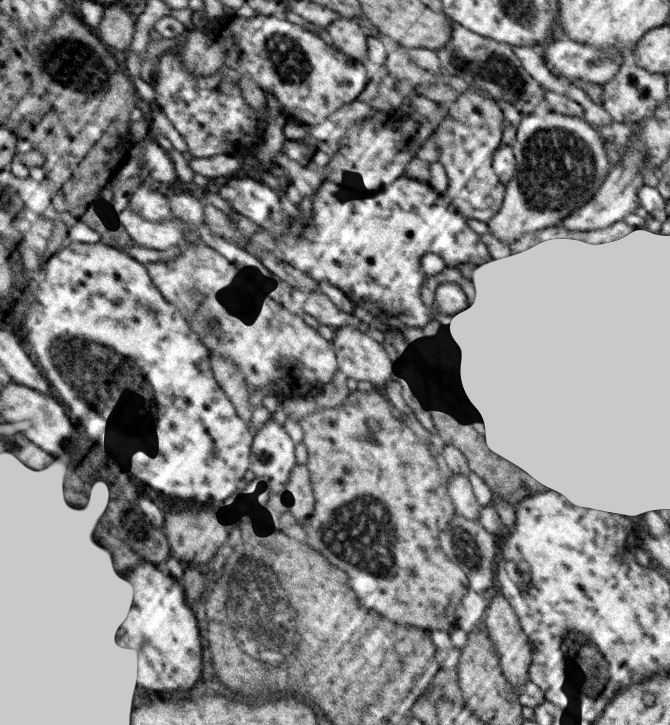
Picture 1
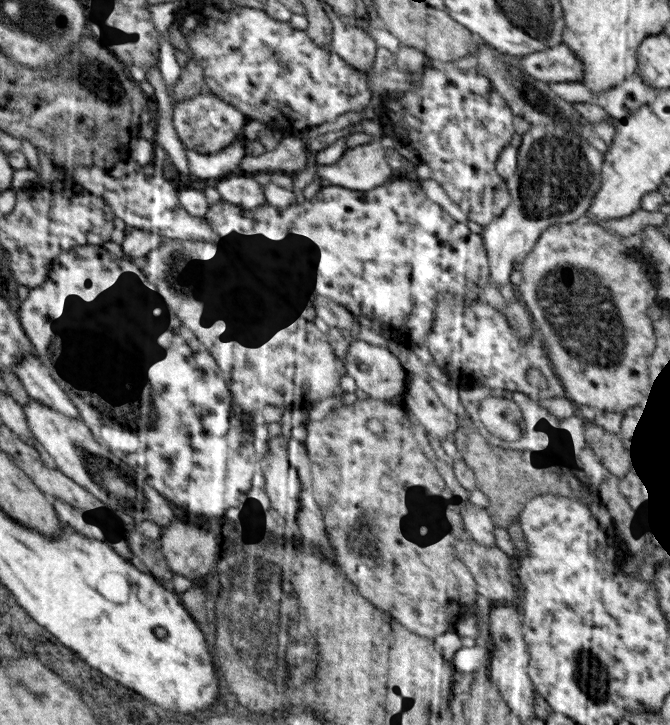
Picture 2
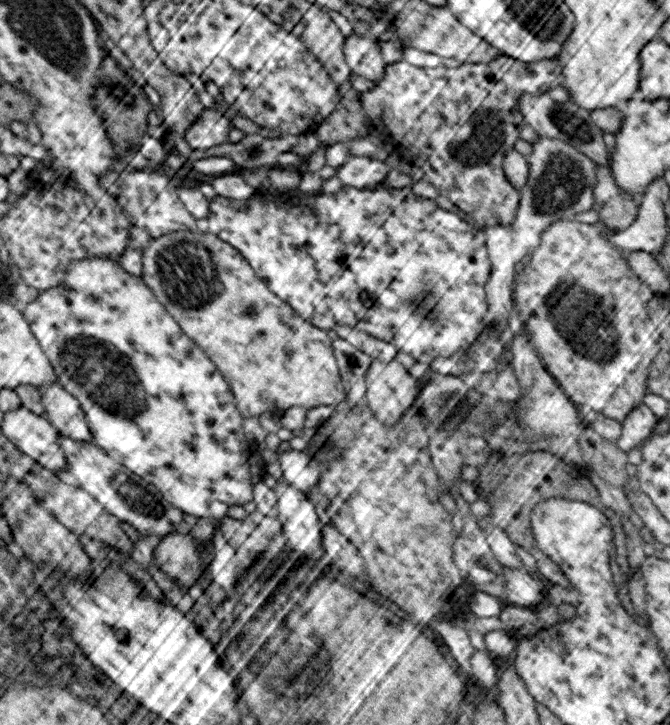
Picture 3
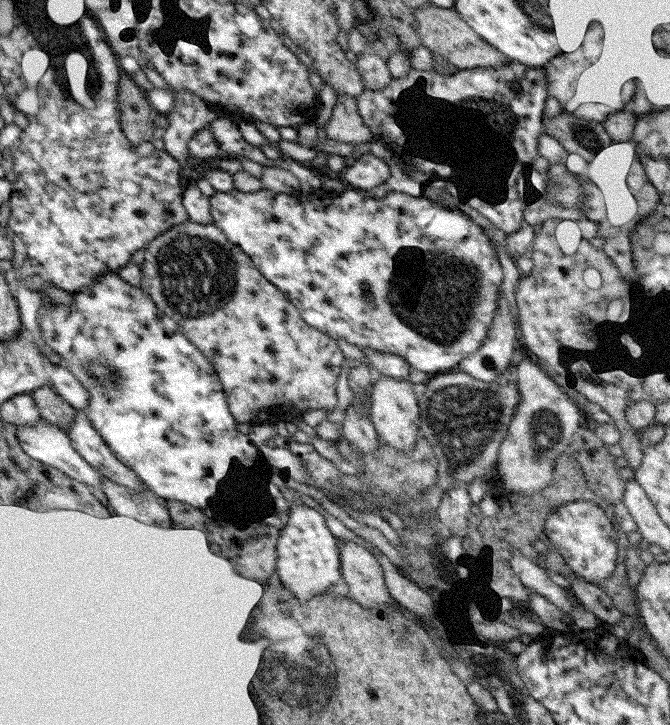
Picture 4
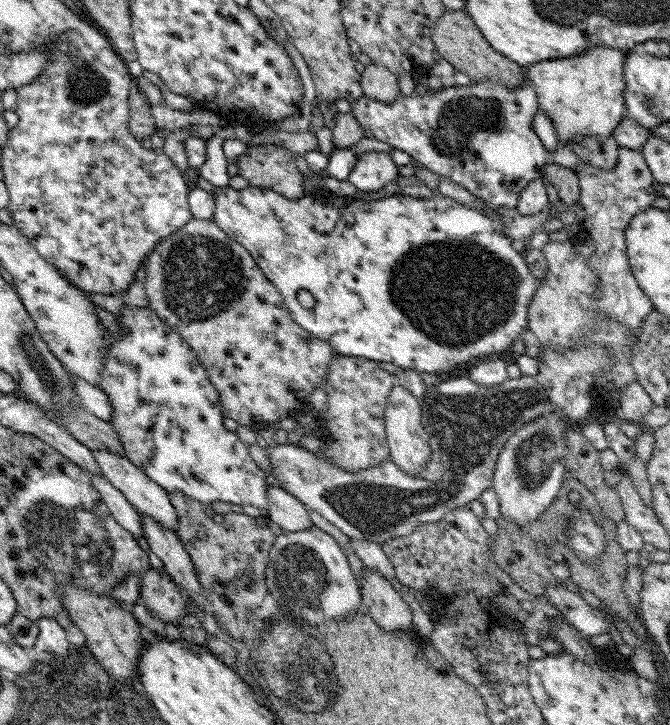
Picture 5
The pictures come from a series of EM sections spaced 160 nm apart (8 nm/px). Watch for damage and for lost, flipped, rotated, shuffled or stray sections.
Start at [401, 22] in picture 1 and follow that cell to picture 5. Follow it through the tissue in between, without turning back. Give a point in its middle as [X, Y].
[455, 35]

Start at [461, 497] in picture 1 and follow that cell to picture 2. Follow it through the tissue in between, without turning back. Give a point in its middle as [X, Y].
[477, 521]

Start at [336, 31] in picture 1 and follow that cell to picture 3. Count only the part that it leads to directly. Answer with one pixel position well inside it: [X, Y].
[364, 56]

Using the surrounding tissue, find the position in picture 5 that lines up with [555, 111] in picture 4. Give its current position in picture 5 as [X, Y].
[555, 111]

